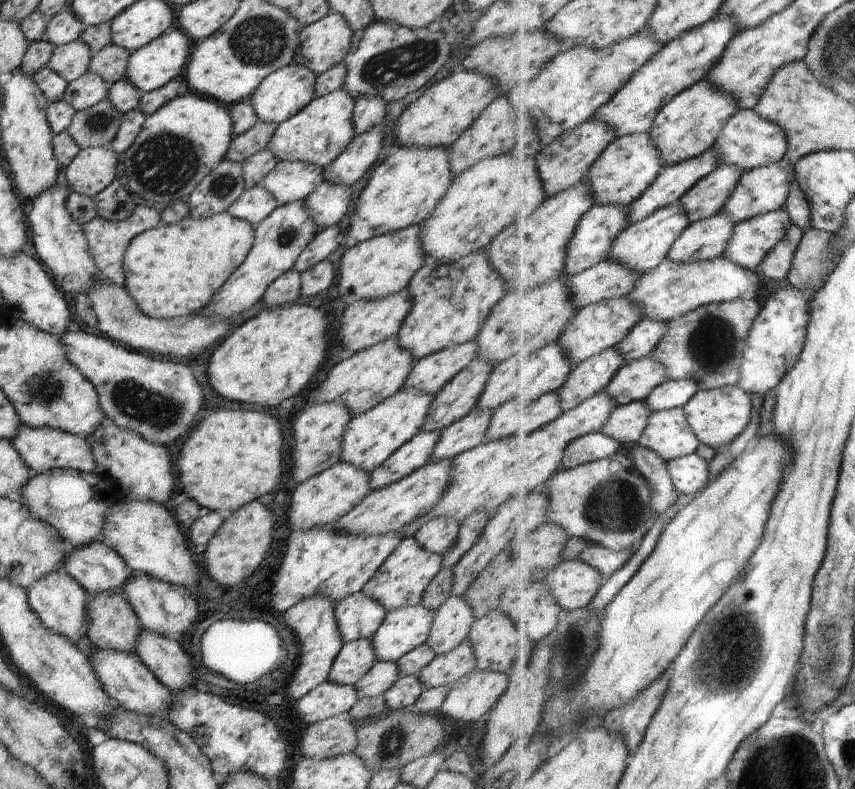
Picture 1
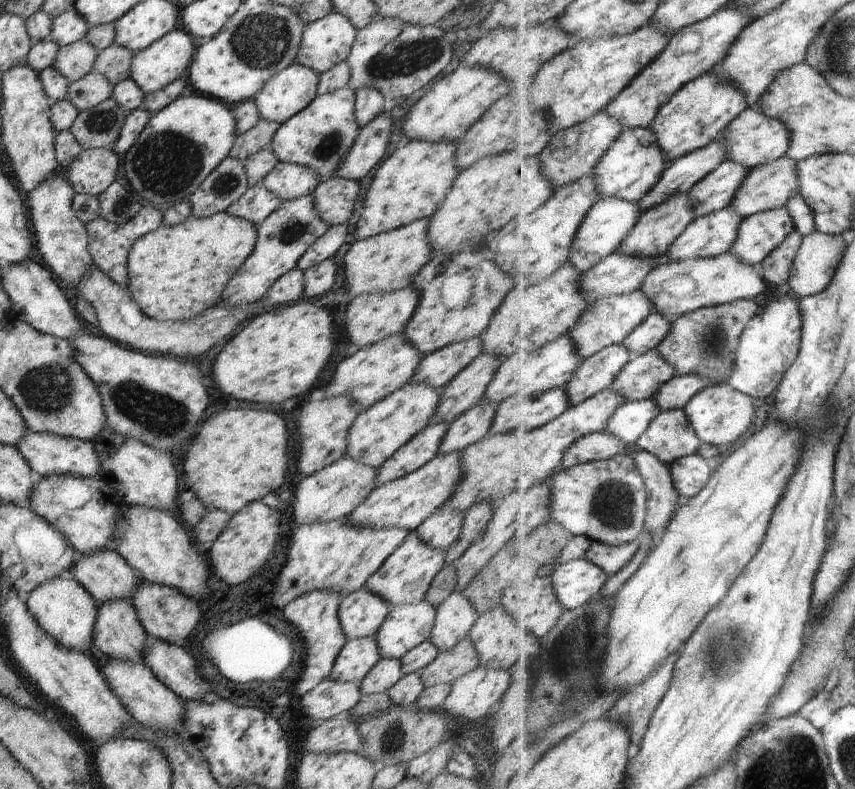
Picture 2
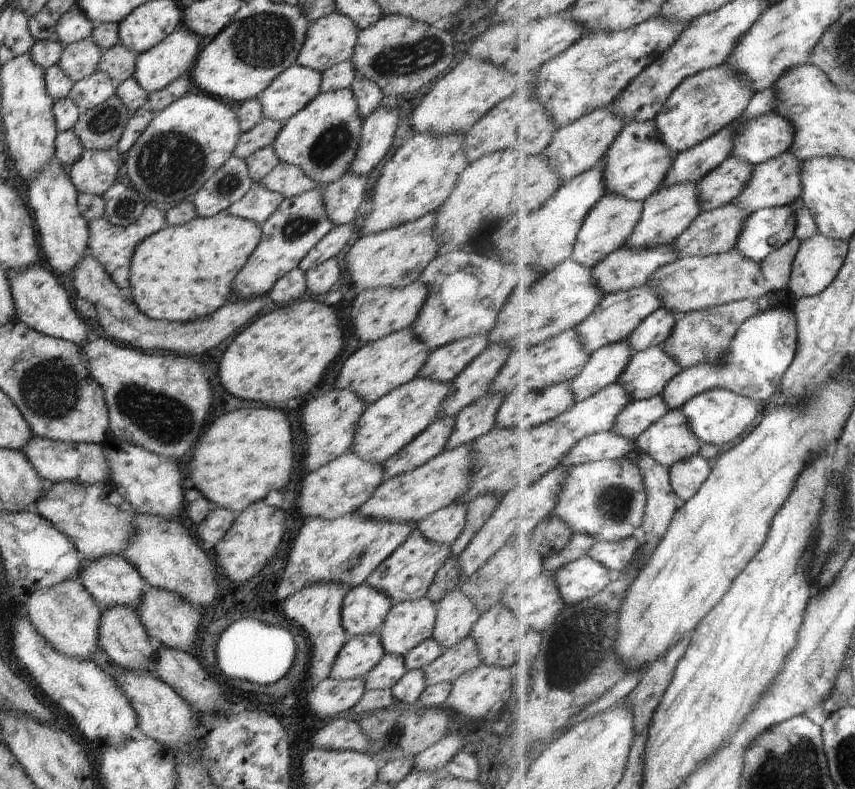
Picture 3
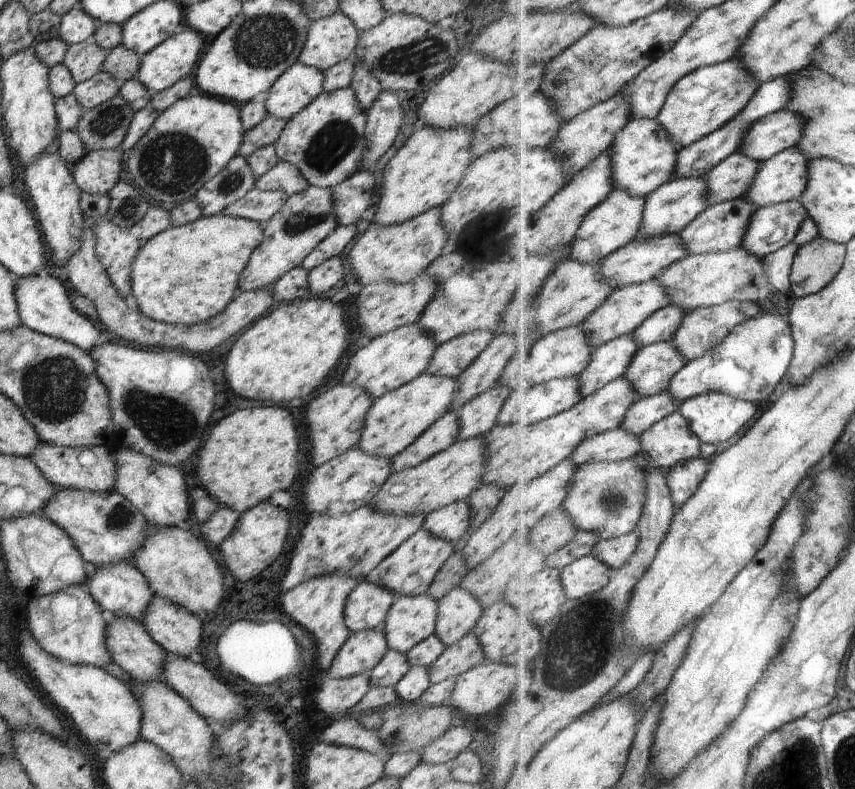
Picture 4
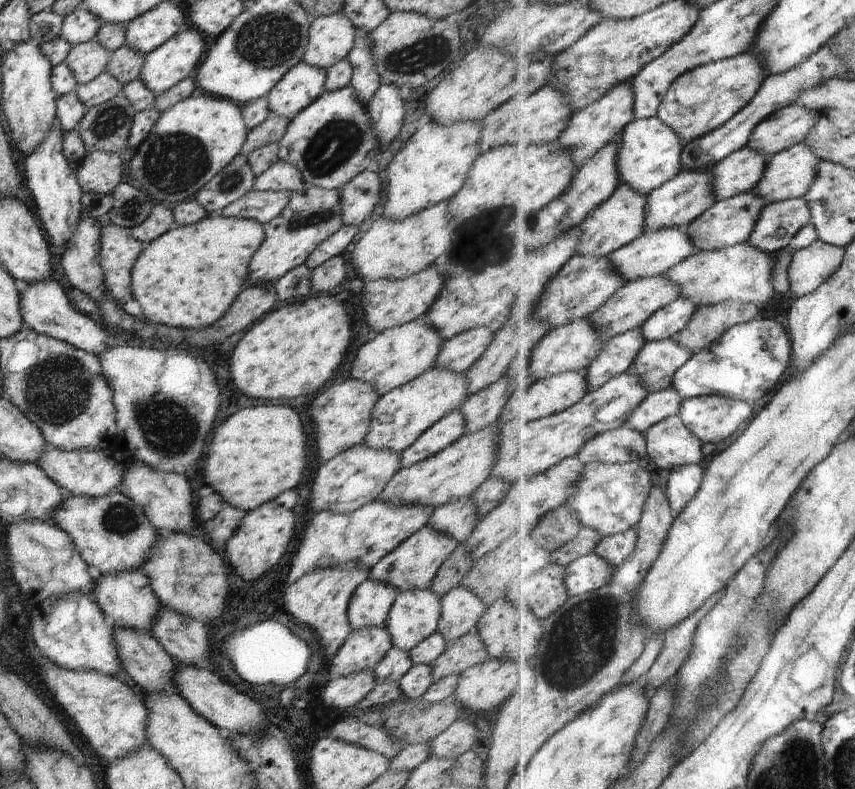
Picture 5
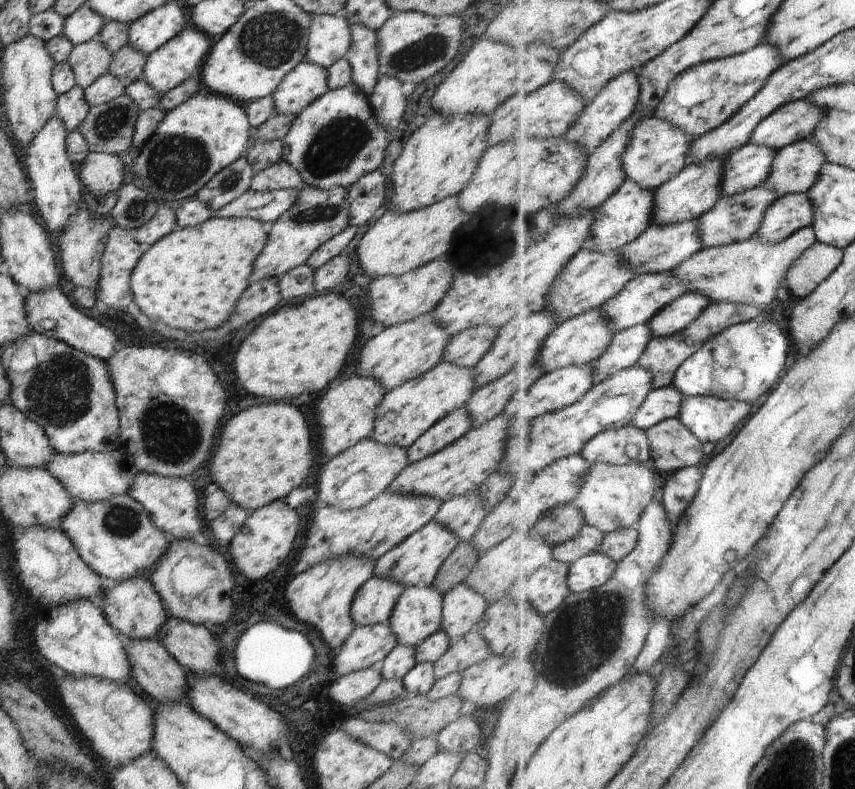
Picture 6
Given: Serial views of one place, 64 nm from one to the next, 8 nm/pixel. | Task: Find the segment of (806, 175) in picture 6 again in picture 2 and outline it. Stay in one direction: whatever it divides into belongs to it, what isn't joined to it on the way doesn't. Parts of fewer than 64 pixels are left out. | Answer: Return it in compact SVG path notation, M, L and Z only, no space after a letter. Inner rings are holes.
M786 155L780 160L775 160L772 164L753 168L750 171L750 176L744 180L742 188L738 190L738 194L734 198L731 207L742 216L743 221L758 213L789 207L789 203L793 200L794 196L801 194L798 164L799 162L792 160L790 156Z

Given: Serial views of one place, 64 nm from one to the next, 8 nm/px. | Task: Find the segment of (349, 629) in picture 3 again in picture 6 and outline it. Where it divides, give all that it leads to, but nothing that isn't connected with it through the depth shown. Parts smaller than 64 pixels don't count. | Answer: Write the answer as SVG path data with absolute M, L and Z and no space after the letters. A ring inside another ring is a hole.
M370 577L354 594L350 618L362 626L388 623L392 608L404 589L405 586L396 580Z

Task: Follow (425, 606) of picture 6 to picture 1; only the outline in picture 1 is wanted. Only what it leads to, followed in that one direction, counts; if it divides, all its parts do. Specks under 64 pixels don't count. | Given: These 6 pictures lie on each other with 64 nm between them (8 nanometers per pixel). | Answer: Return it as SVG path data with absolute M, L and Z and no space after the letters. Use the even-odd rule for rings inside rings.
M401 606L387 611L382 624L371 638L380 662L398 662L408 652L427 642L435 611L418 606Z

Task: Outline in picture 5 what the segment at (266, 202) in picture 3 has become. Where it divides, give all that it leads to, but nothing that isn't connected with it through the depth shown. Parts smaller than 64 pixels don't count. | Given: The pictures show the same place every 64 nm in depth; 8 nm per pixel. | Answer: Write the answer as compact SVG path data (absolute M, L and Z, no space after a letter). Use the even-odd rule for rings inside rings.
M248 191L242 198L229 204L224 210L210 213L210 217L224 216L237 219L254 219L259 223L276 218L290 202L293 192L288 191Z

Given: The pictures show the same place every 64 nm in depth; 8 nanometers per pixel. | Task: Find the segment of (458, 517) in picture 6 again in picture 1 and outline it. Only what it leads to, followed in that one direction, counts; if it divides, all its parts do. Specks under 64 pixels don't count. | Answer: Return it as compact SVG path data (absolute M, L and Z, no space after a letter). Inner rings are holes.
M434 518L424 524L413 537L420 548L443 555L456 542L460 526L461 522L456 522L454 518Z

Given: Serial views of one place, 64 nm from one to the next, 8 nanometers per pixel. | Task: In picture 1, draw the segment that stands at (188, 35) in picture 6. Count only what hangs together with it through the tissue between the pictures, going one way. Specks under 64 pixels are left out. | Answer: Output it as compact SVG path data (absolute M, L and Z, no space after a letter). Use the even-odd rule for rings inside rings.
M174 27L172 32L164 33L156 38L156 40L148 42L146 46L142 46L142 48L131 53L125 79L130 80L138 90L143 92L162 88L170 80L183 75L184 70L186 70L186 64L188 64L192 46L193 42L186 36L186 33L178 27Z

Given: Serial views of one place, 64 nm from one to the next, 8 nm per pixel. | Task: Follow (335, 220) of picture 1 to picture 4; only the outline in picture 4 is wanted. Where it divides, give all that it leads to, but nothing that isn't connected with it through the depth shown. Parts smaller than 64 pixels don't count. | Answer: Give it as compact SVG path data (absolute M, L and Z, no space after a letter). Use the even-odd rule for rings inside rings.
M372 170L358 171L344 182L330 188L334 214L339 225L355 224L370 213L372 196L376 192L376 180Z

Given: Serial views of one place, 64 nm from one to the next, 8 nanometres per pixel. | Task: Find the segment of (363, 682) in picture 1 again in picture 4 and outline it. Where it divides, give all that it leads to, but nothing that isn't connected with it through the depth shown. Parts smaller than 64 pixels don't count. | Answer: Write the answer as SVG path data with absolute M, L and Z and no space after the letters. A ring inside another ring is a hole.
M389 650L372 670L365 672L371 687L394 686L409 670L405 654Z

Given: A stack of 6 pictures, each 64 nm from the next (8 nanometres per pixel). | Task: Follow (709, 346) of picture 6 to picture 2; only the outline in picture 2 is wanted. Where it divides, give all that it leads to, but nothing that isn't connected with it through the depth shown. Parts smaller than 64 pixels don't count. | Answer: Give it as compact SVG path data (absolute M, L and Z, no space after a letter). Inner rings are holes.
M793 293L790 297L780 298L772 302L769 309L758 313L748 324L742 336L742 344L738 348L736 366L732 370L732 376L727 380L736 390L754 398L768 398L778 390L786 372L800 356L802 314L798 299ZM698 374L675 376L668 384L654 394L654 402L660 406L661 411L685 409L692 399L706 388L706 380Z

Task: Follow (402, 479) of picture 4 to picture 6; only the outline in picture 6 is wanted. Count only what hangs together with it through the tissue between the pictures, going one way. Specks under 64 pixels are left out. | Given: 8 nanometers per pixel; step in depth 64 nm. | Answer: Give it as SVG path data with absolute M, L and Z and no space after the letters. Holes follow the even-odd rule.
M502 413L478 428L471 428L464 436L440 452L418 462L407 464L386 490L398 492L398 494L417 494L438 498L441 503L478 490L493 472L498 471L498 466L510 450L511 427L513 427L513 420Z

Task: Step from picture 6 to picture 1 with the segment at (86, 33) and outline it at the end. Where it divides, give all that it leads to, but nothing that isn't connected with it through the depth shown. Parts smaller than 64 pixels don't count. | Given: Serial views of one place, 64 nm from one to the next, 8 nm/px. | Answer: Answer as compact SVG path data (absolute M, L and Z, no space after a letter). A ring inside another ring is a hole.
M64 10L47 21L44 40L51 42L54 46L68 44L80 38L80 34L88 27L69 10Z

